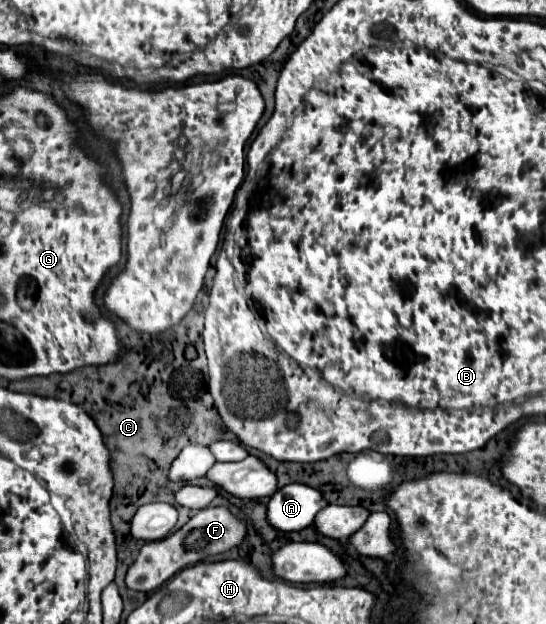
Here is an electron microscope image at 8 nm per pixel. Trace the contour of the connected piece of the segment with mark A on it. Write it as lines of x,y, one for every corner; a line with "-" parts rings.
288,484
278,488
266,506
266,520
280,532
298,532
314,522
318,510
328,502
306,484

